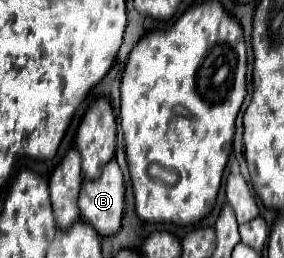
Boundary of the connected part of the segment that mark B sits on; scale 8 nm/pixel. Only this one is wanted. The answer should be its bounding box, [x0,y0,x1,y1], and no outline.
[78,159,124,237]

